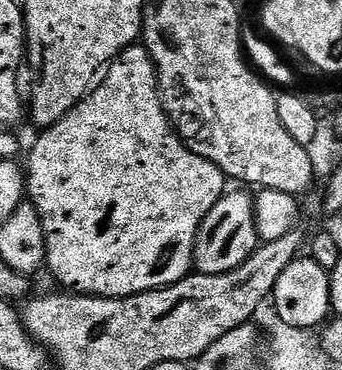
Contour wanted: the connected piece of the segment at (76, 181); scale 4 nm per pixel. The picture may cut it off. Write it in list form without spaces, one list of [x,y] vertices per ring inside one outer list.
[[[135,46],[127,48],[122,53],[120,59],[111,67],[110,73],[104,78],[104,82],[92,93],[88,99],[83,100],[77,108],[74,108],[63,120],[59,120],[57,124],[52,128],[47,128],[41,133],[42,137],[34,144],[34,153],[30,156],[30,172],[28,168],[28,196],[32,201],[35,210],[38,212],[38,217],[42,220],[42,229],[46,235],[46,262],[45,267],[50,268],[50,272],[63,284],[63,289],[69,290],[74,294],[81,294],[83,296],[96,296],[99,298],[105,298],[108,300],[125,300],[127,296],[145,296],[147,292],[161,292],[163,290],[173,289],[173,284],[178,284],[186,275],[190,272],[190,267],[193,269],[196,264],[196,249],[199,247],[198,244],[198,231],[202,228],[202,223],[210,216],[210,211],[213,208],[217,209],[221,205],[224,197],[227,195],[228,189],[228,177],[221,172],[218,167],[212,162],[208,162],[204,158],[200,158],[194,151],[186,147],[183,144],[178,133],[174,130],[174,125],[170,123],[170,117],[166,115],[166,106],[162,102],[162,94],[160,91],[160,85],[158,83],[158,68],[154,64],[154,60],[150,57],[150,52],[144,46]]]

